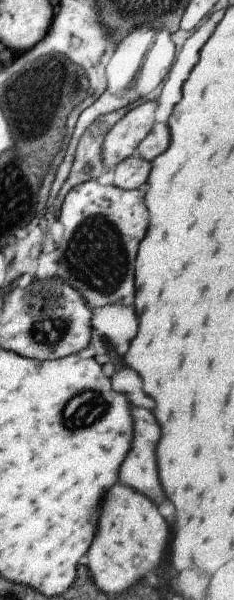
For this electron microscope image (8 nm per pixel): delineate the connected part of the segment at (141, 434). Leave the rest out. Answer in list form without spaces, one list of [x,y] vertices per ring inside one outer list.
[[[130,407],[130,415],[134,419],[134,441],[130,445],[130,453],[126,453],[126,461],[118,469],[118,481],[130,485],[142,495],[150,497],[154,503],[164,499],[156,477],[156,461],[154,461],[154,445],[158,441],[158,425],[150,411],[140,407]]]

